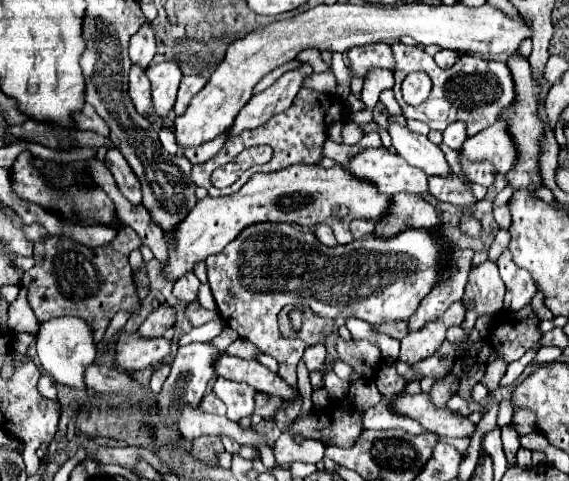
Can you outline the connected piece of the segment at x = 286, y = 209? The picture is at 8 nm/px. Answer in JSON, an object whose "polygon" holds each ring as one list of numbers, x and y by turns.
{"polygon":[[292,164,280,172,254,174,236,194,198,200,190,214,170,234,164,234,170,256,162,266,162,276,168,282,176,282,206,256,220,252,242,228,254,222,296,222,310,228,324,222,334,230,338,244,348,244,353,241,349,229,352,220,372,220,376,224,388,216,390,206,392,196,380,194,372,182,352,176,342,164,334,164,332,168]]}

